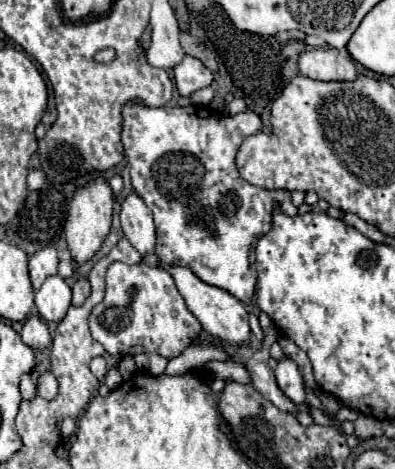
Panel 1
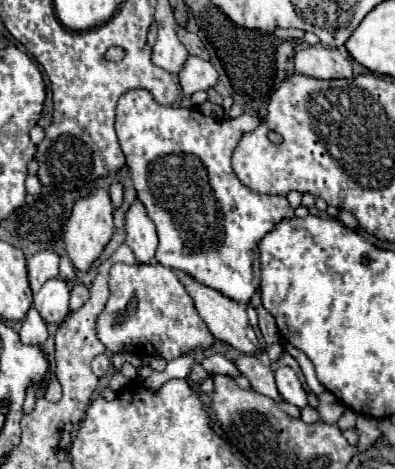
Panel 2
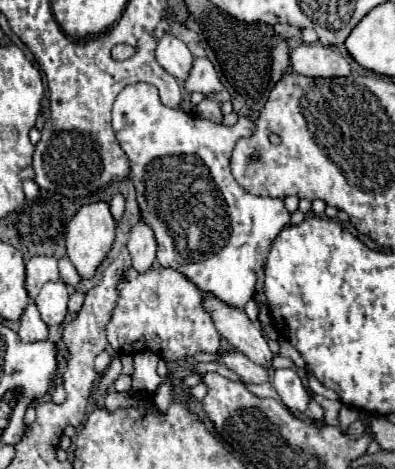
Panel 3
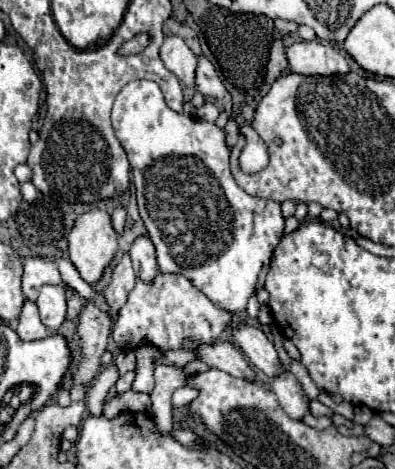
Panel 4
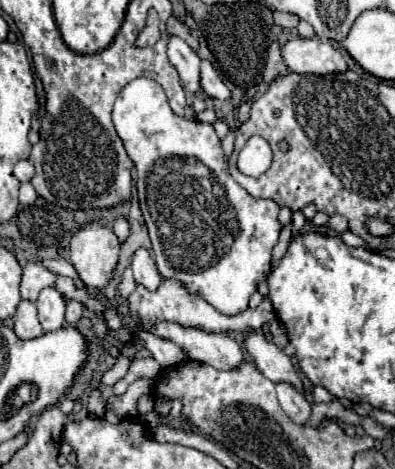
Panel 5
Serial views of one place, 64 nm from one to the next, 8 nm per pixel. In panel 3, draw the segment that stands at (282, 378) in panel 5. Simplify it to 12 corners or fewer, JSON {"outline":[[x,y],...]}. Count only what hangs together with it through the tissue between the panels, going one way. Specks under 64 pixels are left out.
{"outline":[[214,296],[204,306],[220,336],[252,362],[270,370],[270,352],[262,330],[244,310]]}

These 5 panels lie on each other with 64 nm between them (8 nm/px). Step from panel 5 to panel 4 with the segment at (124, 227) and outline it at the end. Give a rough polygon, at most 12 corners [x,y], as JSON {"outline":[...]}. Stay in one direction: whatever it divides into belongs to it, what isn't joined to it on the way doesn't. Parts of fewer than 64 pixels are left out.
{"outline":[[116,208],[112,226],[118,234],[124,234],[126,210]]}

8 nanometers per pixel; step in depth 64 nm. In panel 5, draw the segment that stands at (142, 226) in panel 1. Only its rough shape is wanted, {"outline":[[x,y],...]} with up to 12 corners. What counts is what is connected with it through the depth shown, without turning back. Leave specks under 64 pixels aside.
{"outline":[[148,250],[132,258],[136,284],[158,290],[162,276]]}

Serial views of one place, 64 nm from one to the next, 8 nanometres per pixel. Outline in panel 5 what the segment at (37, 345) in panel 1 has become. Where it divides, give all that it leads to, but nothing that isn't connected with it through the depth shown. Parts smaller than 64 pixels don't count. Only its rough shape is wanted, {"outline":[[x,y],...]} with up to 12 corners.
{"outline":[[18,304],[14,332],[22,340],[44,334],[36,304]]}

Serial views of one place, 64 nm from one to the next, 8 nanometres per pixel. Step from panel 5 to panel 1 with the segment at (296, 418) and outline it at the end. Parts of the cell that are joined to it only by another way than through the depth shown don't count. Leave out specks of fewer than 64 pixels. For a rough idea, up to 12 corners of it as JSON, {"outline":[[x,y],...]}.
{"outline":[[284,358],[276,368],[280,390],[294,402],[306,402],[304,378],[294,360]]}

